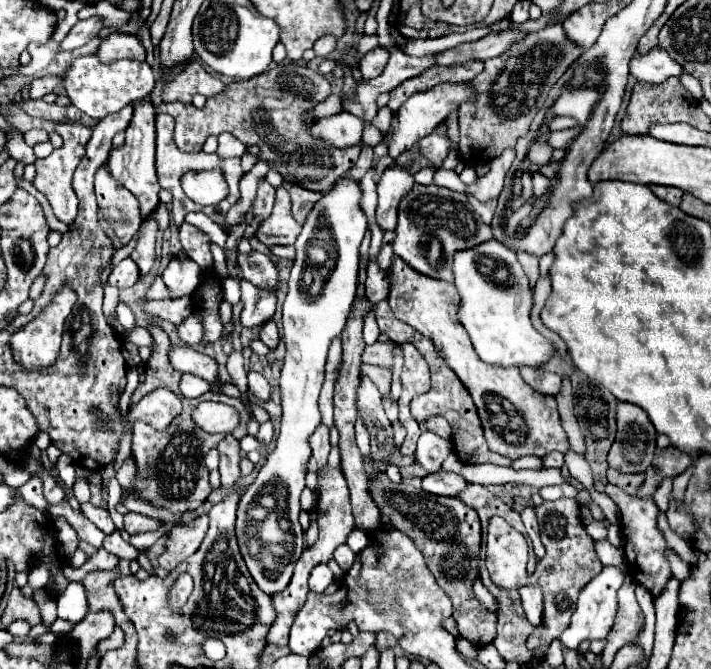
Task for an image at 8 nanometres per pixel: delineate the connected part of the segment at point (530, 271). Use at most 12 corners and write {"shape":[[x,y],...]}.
{"shape":[[518,253],[518,261],[530,279],[530,287],[538,281],[538,259]]}

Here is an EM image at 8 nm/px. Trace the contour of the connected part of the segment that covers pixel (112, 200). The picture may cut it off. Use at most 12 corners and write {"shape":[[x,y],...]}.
{"shape":[[96,171],[96,197],[122,245],[142,225],[138,201],[110,175]]}

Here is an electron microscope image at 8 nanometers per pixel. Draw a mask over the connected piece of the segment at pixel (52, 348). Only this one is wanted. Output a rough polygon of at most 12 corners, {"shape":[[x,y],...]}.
{"shape":[[62,289],[10,343],[26,369],[58,357],[64,321],[76,303]]}

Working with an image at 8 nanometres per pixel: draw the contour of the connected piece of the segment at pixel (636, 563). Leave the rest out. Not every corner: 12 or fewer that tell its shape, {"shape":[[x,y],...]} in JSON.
{"shape":[[606,485],[628,571],[656,597],[672,577],[650,497]]}

